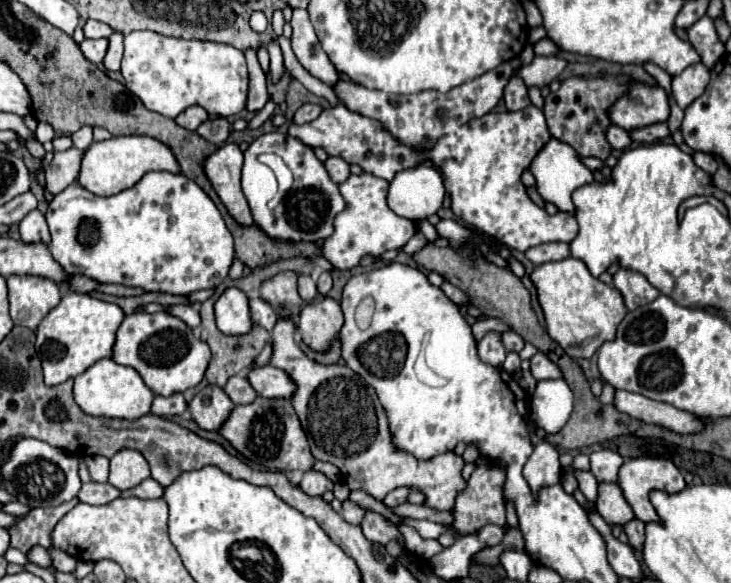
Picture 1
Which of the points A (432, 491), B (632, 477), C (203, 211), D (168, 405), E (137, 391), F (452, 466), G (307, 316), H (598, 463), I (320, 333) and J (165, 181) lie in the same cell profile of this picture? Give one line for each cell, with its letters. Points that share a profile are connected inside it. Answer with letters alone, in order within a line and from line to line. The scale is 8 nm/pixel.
A F
B
C J
D
E
G I
H

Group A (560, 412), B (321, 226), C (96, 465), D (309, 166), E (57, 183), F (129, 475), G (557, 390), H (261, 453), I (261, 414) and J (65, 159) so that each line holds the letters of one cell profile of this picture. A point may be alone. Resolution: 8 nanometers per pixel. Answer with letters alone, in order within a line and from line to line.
A G
B D
C
E J
F
H I

